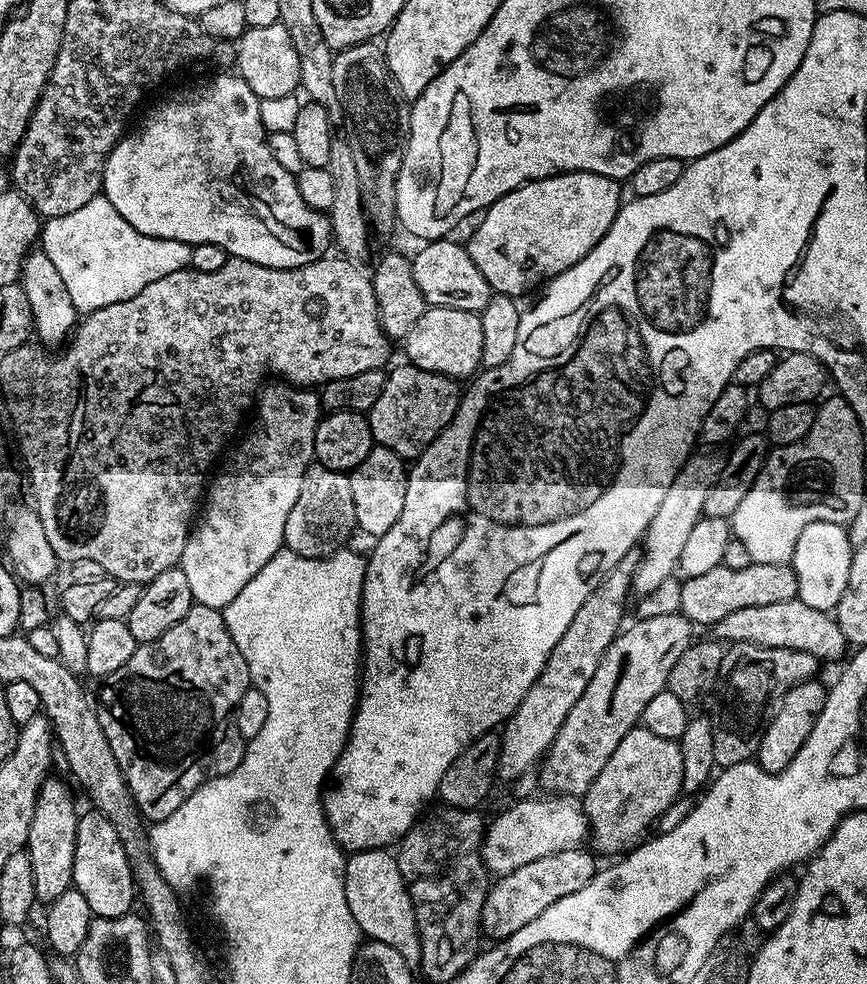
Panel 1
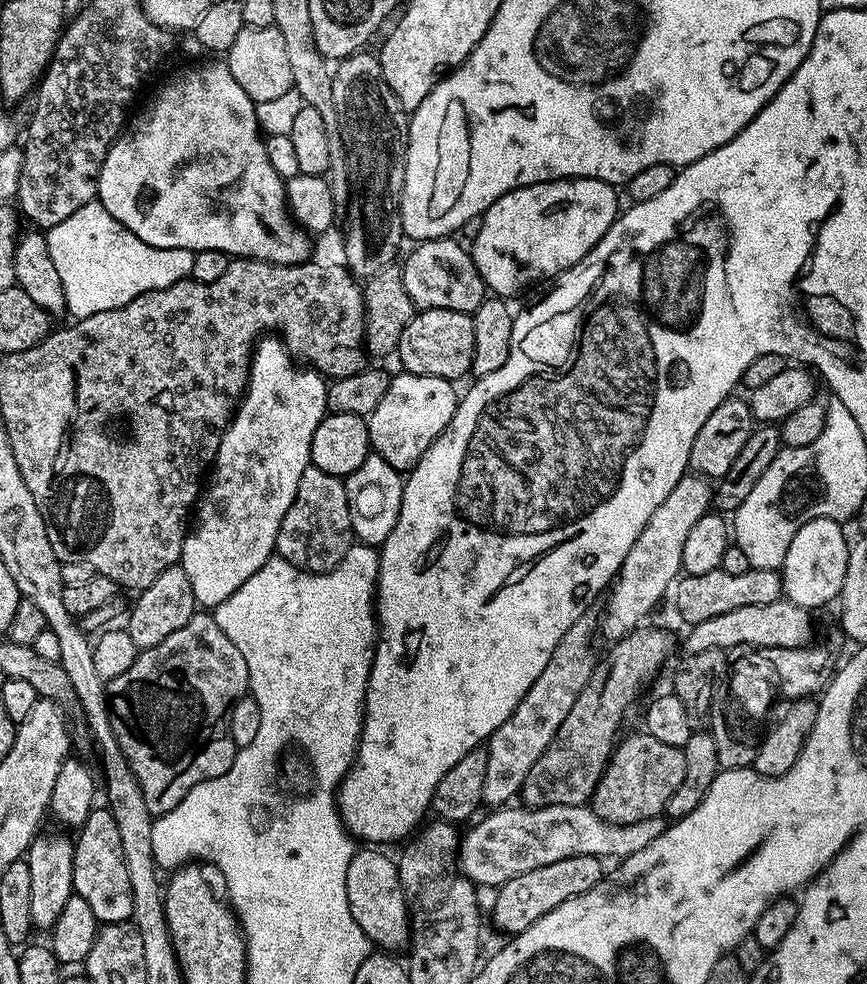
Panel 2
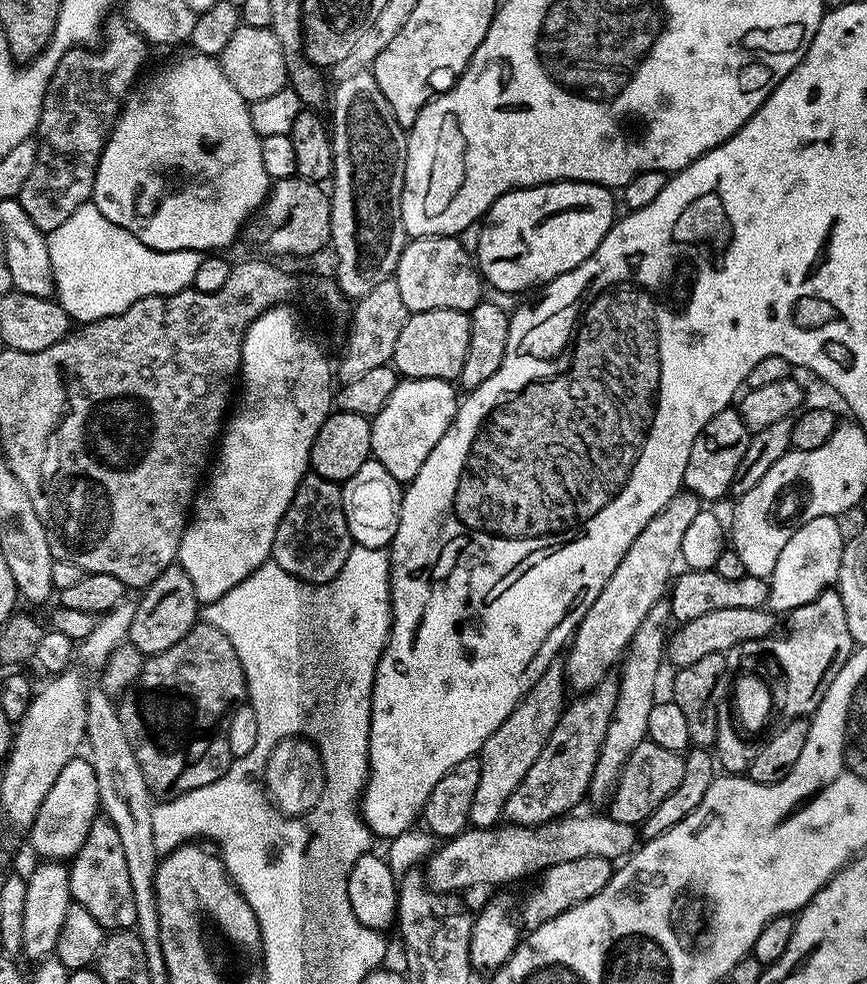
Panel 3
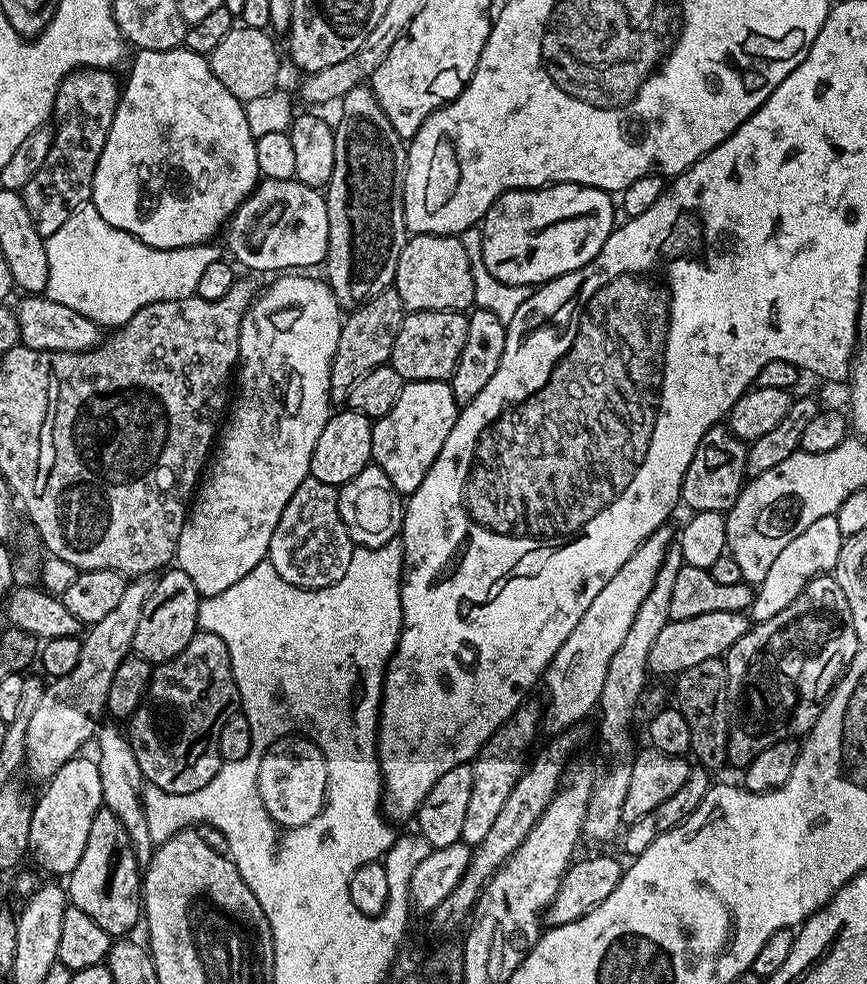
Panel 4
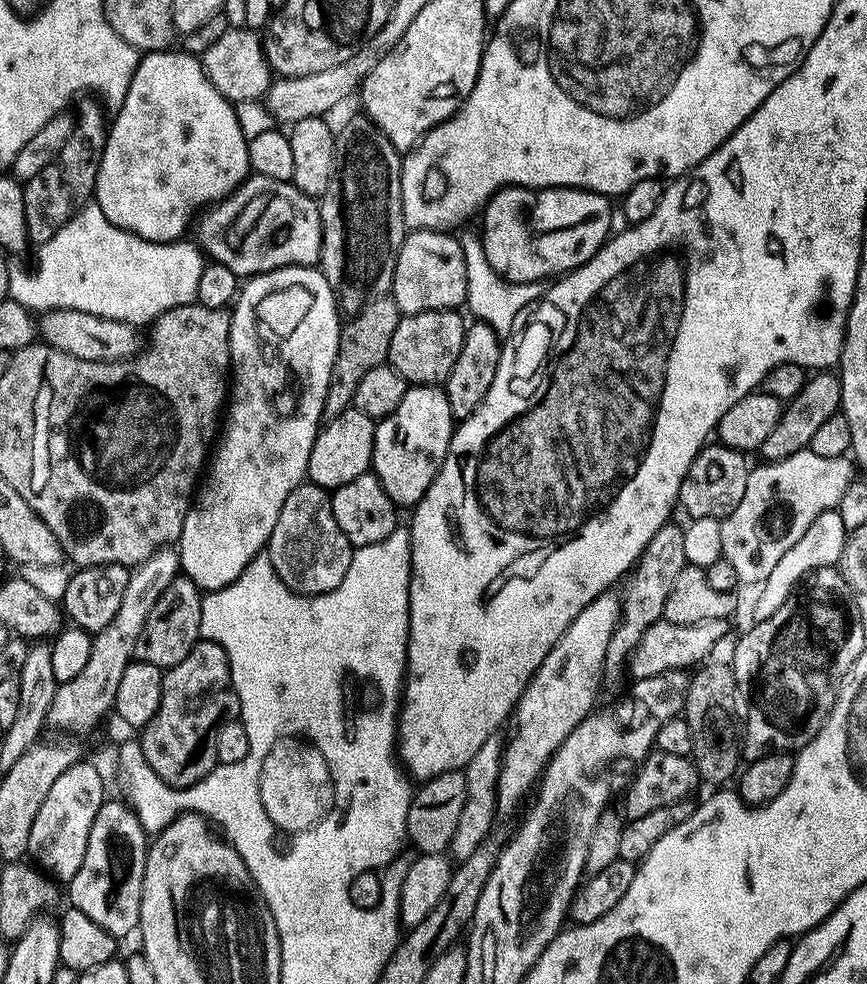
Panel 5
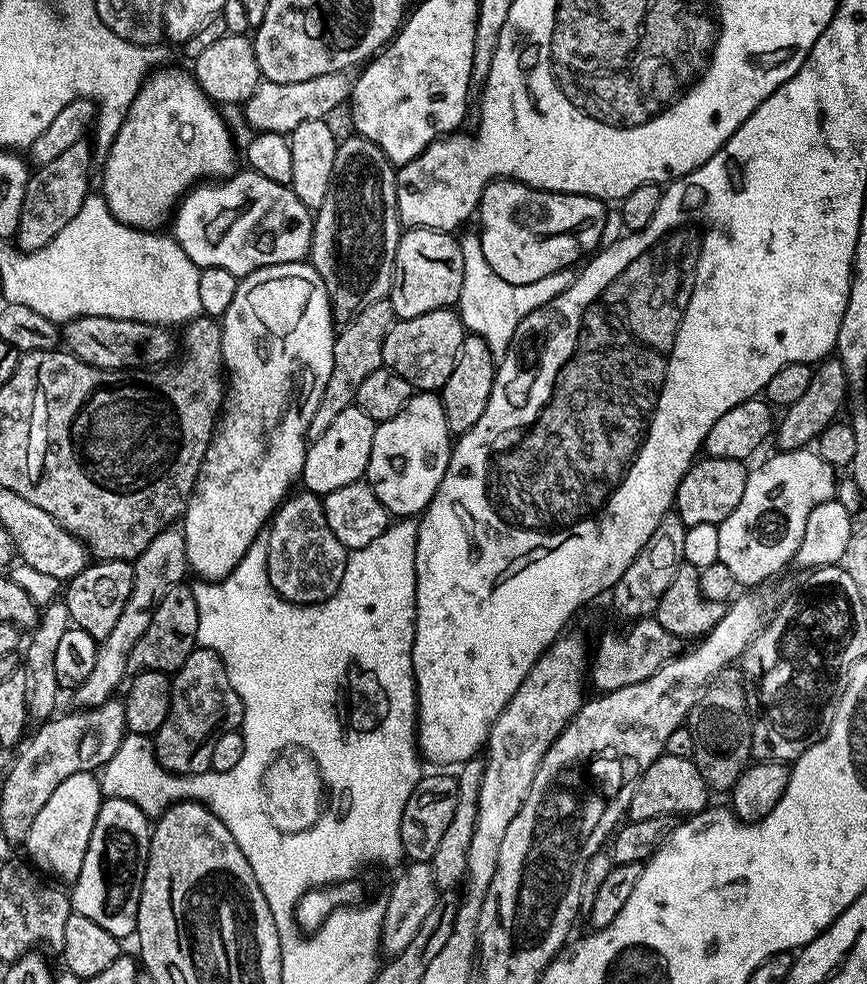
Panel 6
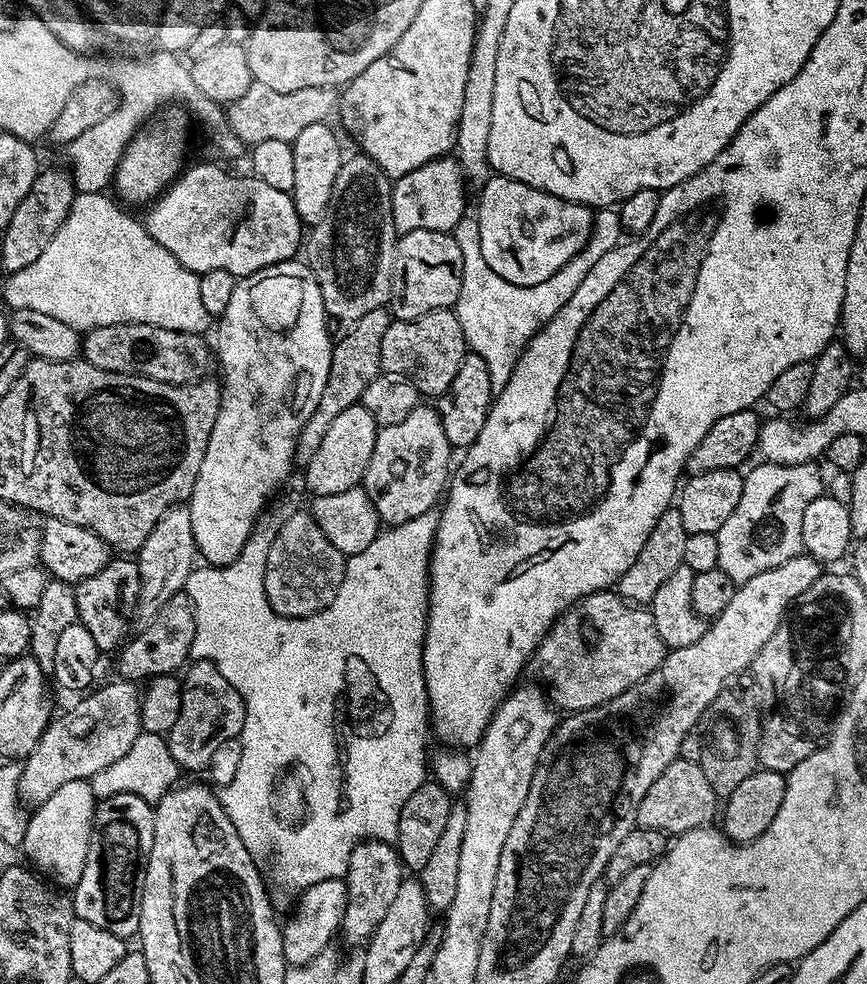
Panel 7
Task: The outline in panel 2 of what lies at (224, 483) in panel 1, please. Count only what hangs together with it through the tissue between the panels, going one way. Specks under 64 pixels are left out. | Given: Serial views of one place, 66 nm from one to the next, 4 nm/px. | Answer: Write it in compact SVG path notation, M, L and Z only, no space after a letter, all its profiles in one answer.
M265 335L255 345L248 370L248 387L228 429L222 434L206 491L195 505L194 523L182 546L179 567L186 570L190 586L194 586L197 605L215 609L216 605L226 602L246 578L272 559L282 518L286 518L286 510L290 510L290 502L294 502L294 494L298 494L302 470L310 467L310 442L314 430L318 430L328 412L328 386L329 381L315 368L298 366L297 361L288 355L284 341L275 335Z

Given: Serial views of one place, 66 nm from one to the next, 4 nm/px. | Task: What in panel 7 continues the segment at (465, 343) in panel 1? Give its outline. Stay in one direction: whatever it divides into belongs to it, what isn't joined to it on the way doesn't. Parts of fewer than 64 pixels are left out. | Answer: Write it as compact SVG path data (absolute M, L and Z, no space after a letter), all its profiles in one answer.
M443 308L434 310L430 314L422 314L413 320L393 319L392 324L386 330L382 338L382 362L383 371L390 374L398 374L406 378L417 390L421 397L438 398L454 382L454 374L458 374L458 366L462 366L462 358L466 355L466 345L464 342L464 331L458 322L455 311Z

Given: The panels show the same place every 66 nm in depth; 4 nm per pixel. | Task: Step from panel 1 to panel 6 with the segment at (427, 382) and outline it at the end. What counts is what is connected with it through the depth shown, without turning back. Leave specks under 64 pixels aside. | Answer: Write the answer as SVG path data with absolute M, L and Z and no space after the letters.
M417 391L394 418L377 423L366 482L393 517L419 517L446 474L453 447L454 437L446 426L446 410L442 410L439 395Z

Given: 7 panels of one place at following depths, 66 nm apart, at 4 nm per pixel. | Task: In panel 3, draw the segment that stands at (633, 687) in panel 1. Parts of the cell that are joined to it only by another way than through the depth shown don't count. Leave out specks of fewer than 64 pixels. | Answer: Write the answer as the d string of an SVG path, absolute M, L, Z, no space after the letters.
M609 674L598 682L588 692L583 693L576 701L569 703L564 713L558 718L558 726L554 726L554 734L546 738L546 746L542 746L542 754L534 761L534 766L526 770L526 778L518 782L518 790L506 798L503 819L513 824L521 824L523 828L536 828L539 824L548 824L551 820L558 820L561 816L571 813L581 803L585 803L590 778L594 774L594 766L598 762L598 754L602 750L602 742L606 742L606 729L610 727L610 718L614 714L614 706L618 702L619 679Z

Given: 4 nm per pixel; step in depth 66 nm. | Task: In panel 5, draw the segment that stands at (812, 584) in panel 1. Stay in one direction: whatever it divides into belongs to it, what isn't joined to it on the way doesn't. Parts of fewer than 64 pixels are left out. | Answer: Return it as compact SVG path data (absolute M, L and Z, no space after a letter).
M839 510L818 514L818 518L810 522L810 530L806 530L806 534L802 534L802 538L798 538L798 542L794 542L794 546L790 546L786 554L782 554L781 560L774 565L774 570L770 570L770 578L762 582L762 587L759 589L761 592L757 594L756 601L752 604L751 619L758 621L770 618L774 610L778 610L788 601L789 596L796 591L805 576L819 568L839 565L840 555L845 542L848 541L849 531L849 528L842 526L842 514Z

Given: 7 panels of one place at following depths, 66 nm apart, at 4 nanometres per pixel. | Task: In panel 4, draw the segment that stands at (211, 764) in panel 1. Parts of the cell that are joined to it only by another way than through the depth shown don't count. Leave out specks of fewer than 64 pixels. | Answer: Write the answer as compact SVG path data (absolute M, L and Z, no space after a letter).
M197 631L196 637L170 662L162 662L152 669L152 677L148 683L148 692L138 710L126 724L126 735L134 750L134 758L138 762L141 777L148 784L158 786L158 790L166 790L166 794L194 794L194 790L202 790L214 774L218 774L221 766L218 750L218 734L222 734L222 726L231 716L237 715L241 707L238 686L234 682L230 650L218 634Z

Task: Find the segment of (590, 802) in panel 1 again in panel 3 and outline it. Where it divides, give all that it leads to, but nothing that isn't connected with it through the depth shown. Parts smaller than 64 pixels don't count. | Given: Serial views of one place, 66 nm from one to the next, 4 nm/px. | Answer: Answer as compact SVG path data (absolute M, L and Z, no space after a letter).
M647 739L638 746L634 746L634 754L626 762L626 766L620 775L620 781L616 784L616 789L611 800L606 805L607 815L613 816L618 822L641 825L654 810L658 810L669 794L682 782L682 766L684 757L674 750L666 750L663 746L658 746L658 742Z

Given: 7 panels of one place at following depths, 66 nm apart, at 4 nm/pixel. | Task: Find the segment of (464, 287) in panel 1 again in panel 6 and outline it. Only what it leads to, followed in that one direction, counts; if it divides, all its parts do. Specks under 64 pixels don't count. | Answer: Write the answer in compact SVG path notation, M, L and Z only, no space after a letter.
M408 228L398 242L396 268L392 271L390 299L397 320L418 318L418 314L426 314L439 308L452 308L459 305L460 295L462 294L463 269L460 242L453 233L439 232L433 228Z

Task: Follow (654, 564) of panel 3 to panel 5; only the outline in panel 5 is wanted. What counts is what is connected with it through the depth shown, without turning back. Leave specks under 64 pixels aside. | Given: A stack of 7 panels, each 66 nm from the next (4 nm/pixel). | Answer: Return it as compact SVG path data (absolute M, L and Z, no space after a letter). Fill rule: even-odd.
M615 591L603 592L554 642L550 654L542 658L542 666L528 679L526 690L514 709L512 737L507 737L504 757L496 783L496 811L508 816L520 804L520 799L539 781L548 761L566 742L566 738L597 707L596 695L602 689L606 646L620 621L621 597ZM516 720L516 725L515 724Z

